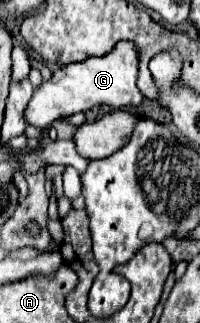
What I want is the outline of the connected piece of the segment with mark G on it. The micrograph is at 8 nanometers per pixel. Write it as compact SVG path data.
M120 42L110 54L102 58L88 58L78 64L68 64L58 68L50 80L42 82L32 100L24 110L26 124L34 128L48 128L54 120L72 116L76 112L88 112L92 106L106 104L112 108L136 108L144 100L136 88L138 78L138 52L132 42Z

